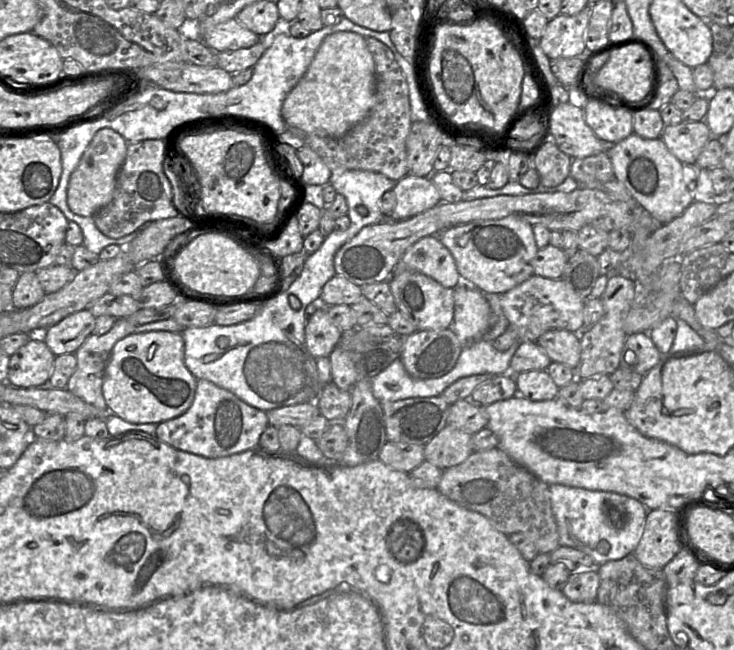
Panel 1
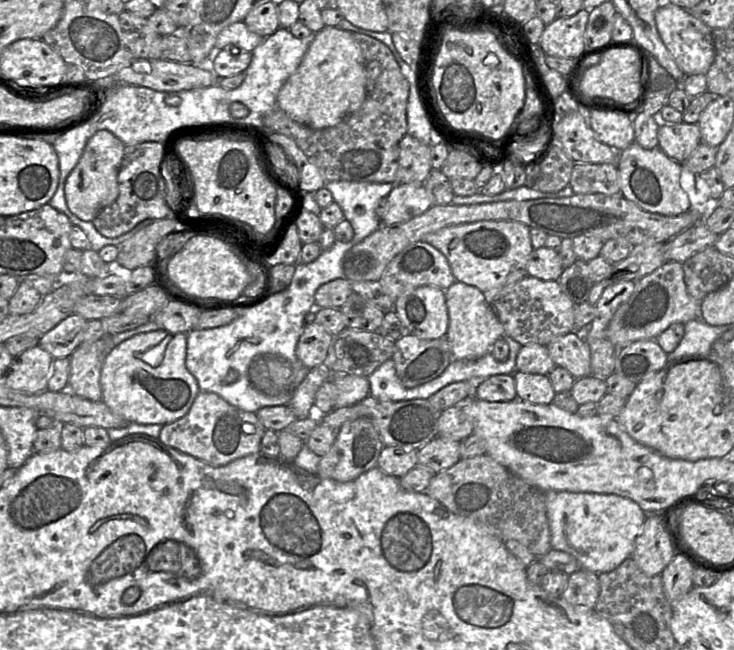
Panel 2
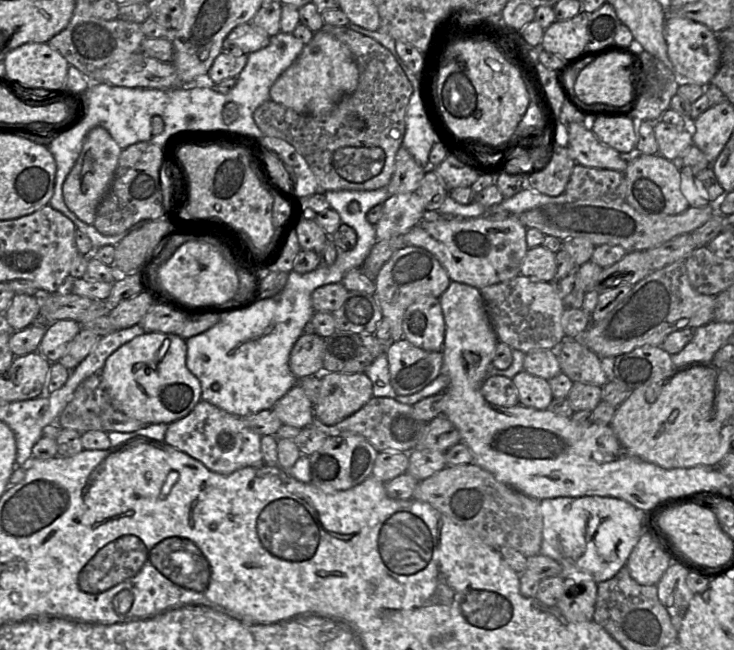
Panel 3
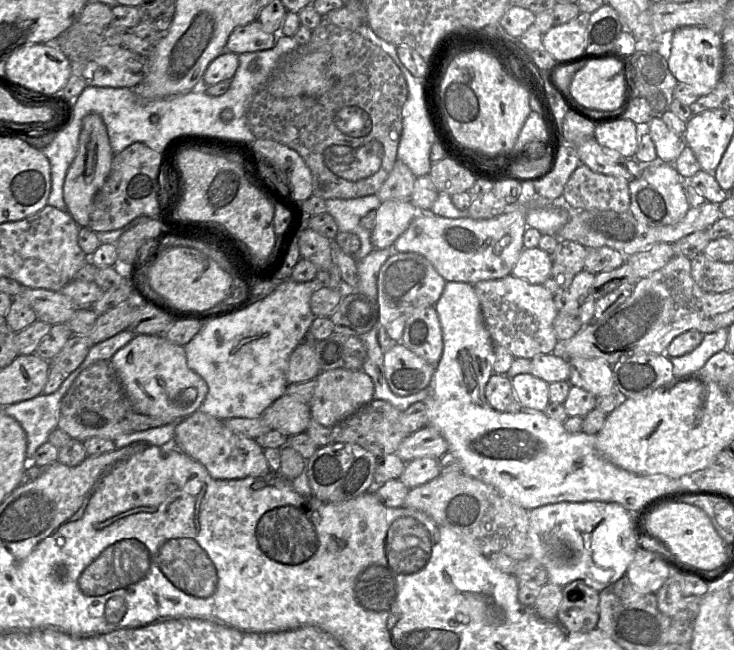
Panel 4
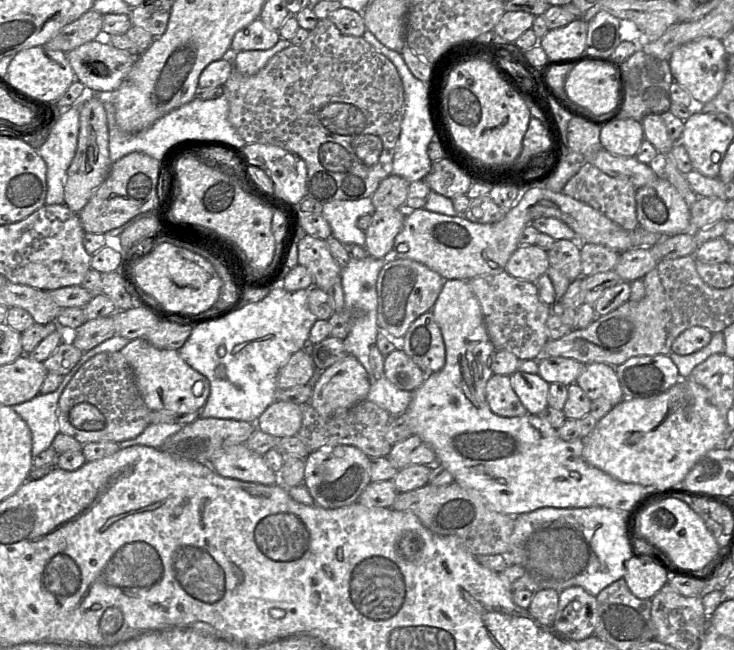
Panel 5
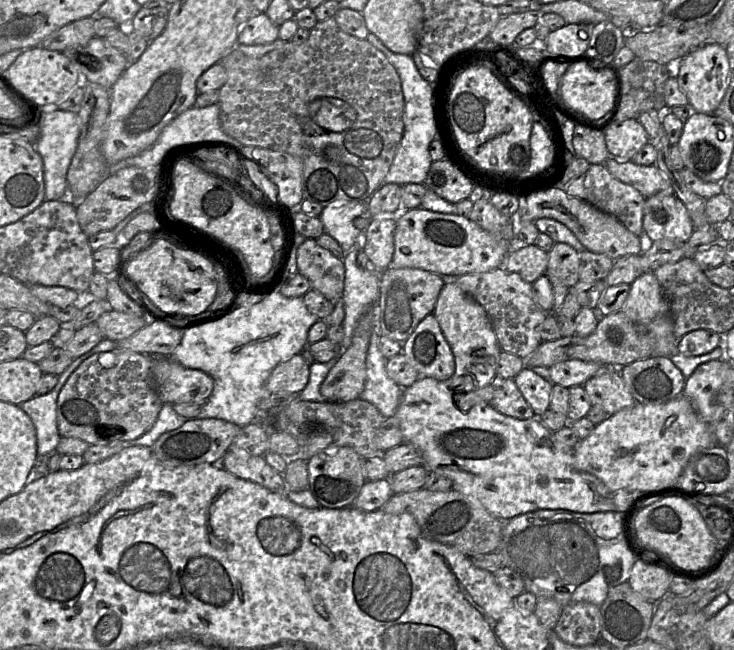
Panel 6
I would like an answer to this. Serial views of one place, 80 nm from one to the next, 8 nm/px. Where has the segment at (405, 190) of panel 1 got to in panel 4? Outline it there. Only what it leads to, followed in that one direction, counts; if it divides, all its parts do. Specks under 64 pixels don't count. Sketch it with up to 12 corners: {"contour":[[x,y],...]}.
{"contour":[[410,200],[377,209],[374,249],[390,248],[418,215]]}

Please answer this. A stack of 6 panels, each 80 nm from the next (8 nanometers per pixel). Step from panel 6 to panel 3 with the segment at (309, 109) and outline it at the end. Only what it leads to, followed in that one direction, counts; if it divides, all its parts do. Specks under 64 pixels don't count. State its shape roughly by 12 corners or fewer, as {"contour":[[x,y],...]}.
{"contour":[[348,26],[356,90],[326,116],[268,100],[264,136],[306,160],[317,193],[386,188],[413,87]]}

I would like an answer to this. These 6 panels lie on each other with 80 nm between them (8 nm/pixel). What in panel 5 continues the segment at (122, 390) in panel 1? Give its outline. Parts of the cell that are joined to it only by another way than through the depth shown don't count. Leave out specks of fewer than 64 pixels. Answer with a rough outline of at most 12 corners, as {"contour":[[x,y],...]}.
{"contour":[[145,338],[120,353],[150,411],[203,408],[210,382]]}

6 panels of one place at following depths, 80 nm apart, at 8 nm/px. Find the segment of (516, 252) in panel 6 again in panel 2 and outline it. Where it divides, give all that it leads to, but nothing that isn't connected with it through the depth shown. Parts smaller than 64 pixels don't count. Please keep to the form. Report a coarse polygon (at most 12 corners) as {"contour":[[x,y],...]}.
{"contour":[[534,249],[527,275],[557,281],[564,271],[557,250]]}

